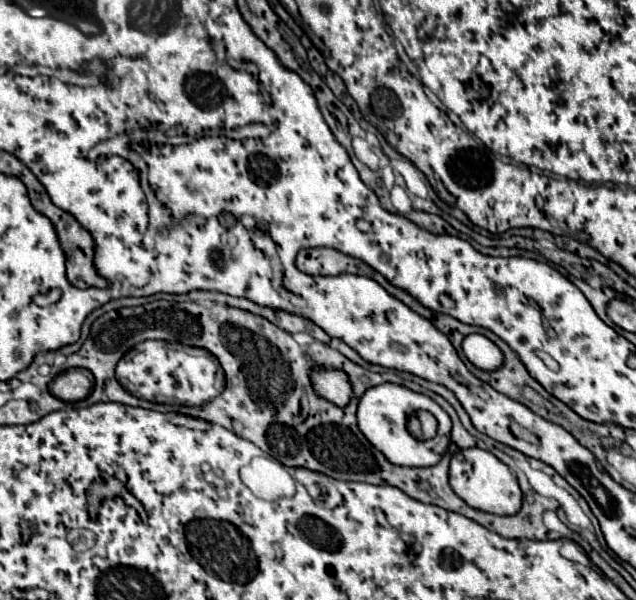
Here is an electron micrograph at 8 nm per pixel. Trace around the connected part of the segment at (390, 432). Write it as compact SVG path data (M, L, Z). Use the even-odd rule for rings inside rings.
M383 383L383 385L377 385L373 389L369 389L361 401L359 401L359 409L357 409L357 421L359 421L359 429L365 433L365 437L395 465L403 465L403 467L421 467L421 461L419 457L429 457L429 463L437 463L441 459L441 455L435 451L435 445L439 443L439 439L443 435L449 435L451 433L451 419L449 415L427 395L423 393L415 393L403 385L397 385L397 383ZM417 409L425 409L429 413L433 413L439 421L439 431L437 431L437 437L435 439L429 439L429 441L419 441L419 439L413 439L409 435L409 431L405 429L405 423L401 423L401 419L407 421L409 415L413 415Z

